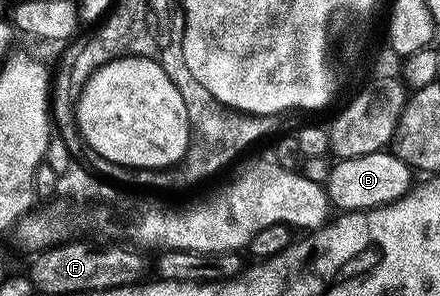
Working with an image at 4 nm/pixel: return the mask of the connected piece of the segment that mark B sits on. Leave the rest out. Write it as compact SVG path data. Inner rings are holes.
M388 150L367 153L363 157L337 159L329 168L329 180L323 185L330 204L338 212L369 211L373 207L386 207L396 199L409 194L415 183L414 172L398 155Z

